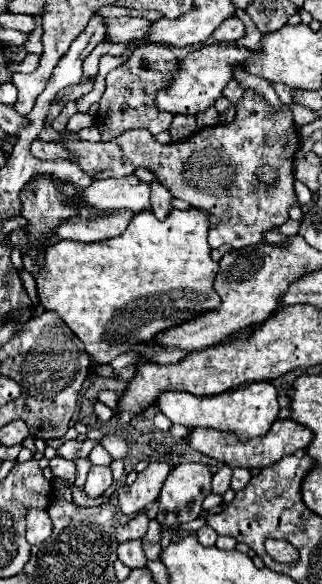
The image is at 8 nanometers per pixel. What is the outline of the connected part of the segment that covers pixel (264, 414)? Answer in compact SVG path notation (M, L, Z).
M251 382L241 388L223 392L219 396L193 396L189 392L163 392L157 400L159 410L173 422L187 428L213 428L221 432L233 432L241 442L257 436L265 436L279 414L277 390L271 382Z

